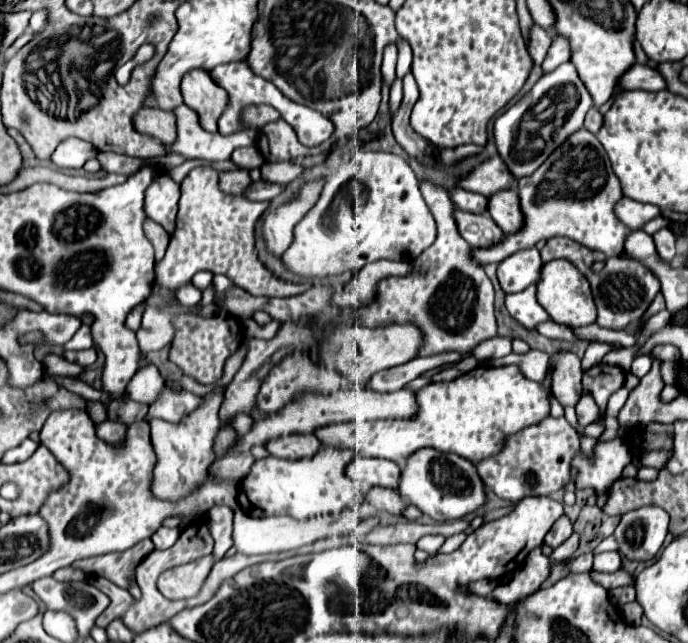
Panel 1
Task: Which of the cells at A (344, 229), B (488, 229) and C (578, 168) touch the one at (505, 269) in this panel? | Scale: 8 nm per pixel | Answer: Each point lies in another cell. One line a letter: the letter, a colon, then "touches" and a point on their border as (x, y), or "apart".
A: apart
B: apart
C: touches (515, 252)

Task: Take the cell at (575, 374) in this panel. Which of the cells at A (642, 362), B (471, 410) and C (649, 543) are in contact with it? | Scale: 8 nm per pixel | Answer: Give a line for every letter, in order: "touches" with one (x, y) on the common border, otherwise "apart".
A: apart
B: touches (552, 379)
C: apart

